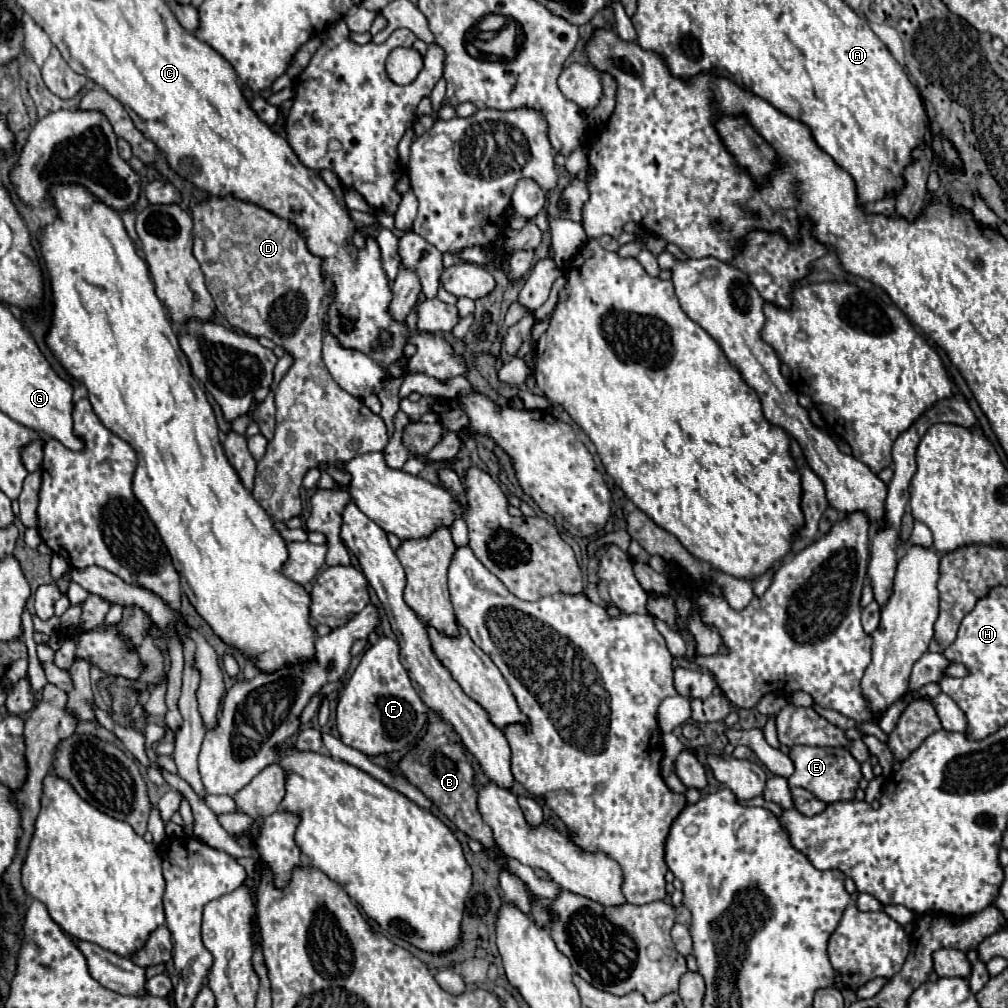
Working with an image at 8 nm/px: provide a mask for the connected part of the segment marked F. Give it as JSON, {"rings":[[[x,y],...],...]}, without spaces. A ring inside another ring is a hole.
{"rings":[[[389,637],[377,639],[361,657],[355,673],[337,701],[335,721],[345,745],[375,757],[399,751],[415,741],[427,721],[427,707],[413,689],[405,667],[399,661],[399,645]]]}

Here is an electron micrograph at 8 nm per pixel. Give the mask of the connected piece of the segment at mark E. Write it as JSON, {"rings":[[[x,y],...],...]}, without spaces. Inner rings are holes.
{"rings":[[[793,747],[789,757],[795,763],[795,773],[789,777],[789,787],[803,787],[811,791],[817,799],[825,803],[835,801],[851,801],[855,797],[855,789],[859,787],[861,767],[859,761],[847,749],[833,747]]]}

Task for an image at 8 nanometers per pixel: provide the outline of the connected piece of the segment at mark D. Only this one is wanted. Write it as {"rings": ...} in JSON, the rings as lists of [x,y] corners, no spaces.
{"rings":[[[231,195],[201,201],[199,205],[195,205],[191,215],[195,239],[193,255],[201,263],[207,289],[215,299],[219,315],[223,315],[233,329],[239,329],[251,337],[267,337],[295,357],[295,363],[275,389],[277,427],[263,459],[257,463],[257,477],[253,487],[253,497],[257,499],[257,503],[273,519],[287,521],[295,515],[301,515],[301,479],[309,469],[317,467],[319,463],[337,465],[369,451],[383,451],[389,443],[387,427],[383,419],[375,415],[361,399],[355,399],[353,395],[343,391],[327,373],[327,367],[321,361],[323,339],[319,311],[321,299],[327,293],[327,285],[323,281],[321,257],[315,257],[307,249],[305,237],[299,227],[259,205],[239,201]]]}

